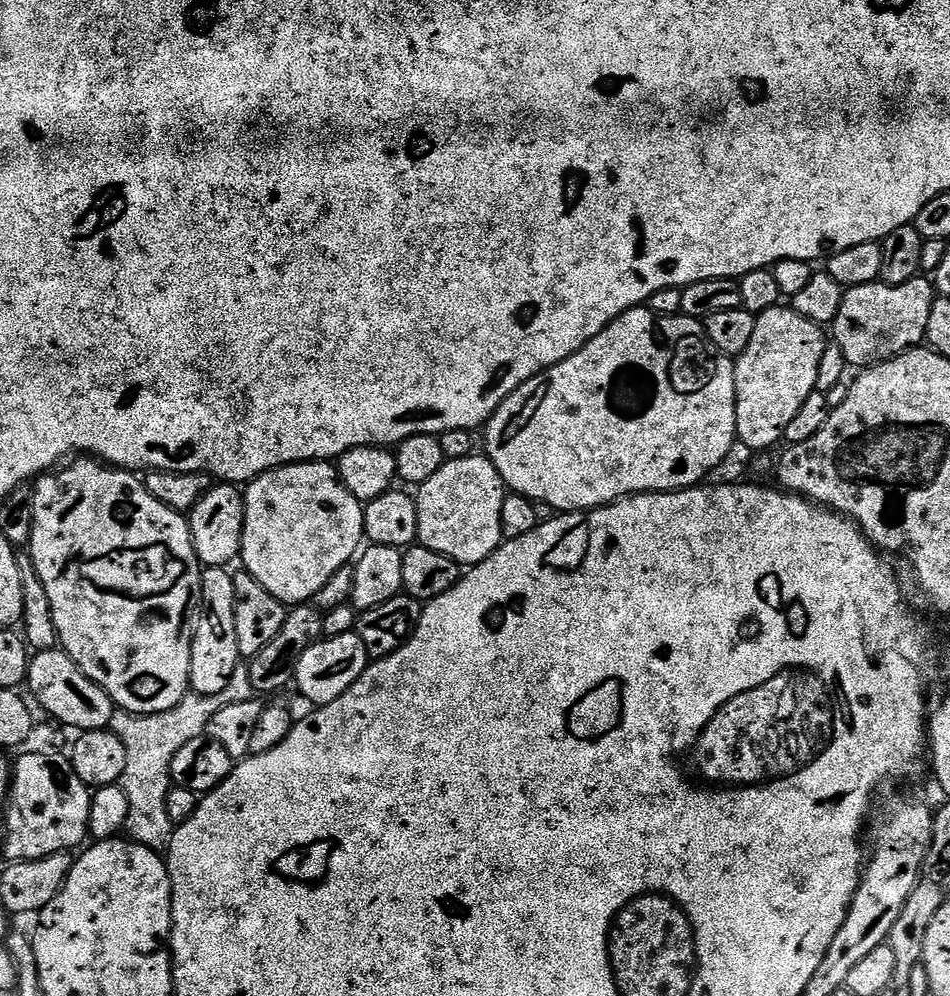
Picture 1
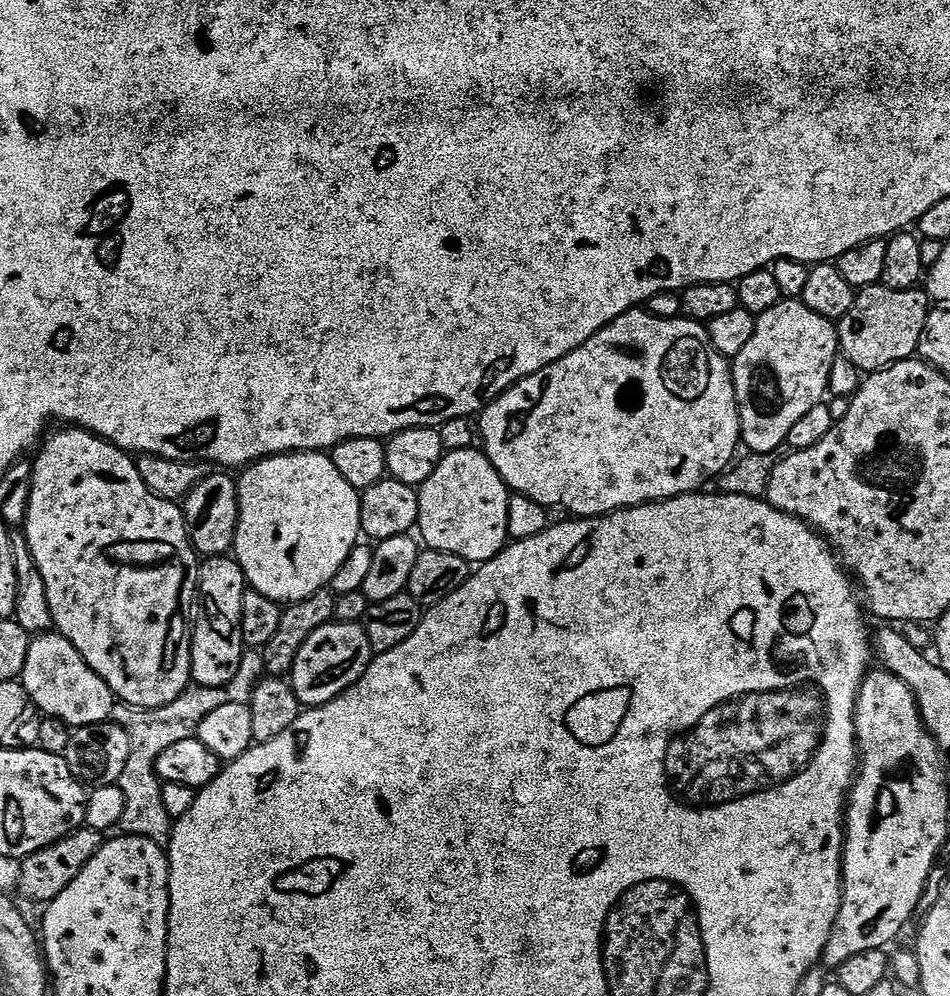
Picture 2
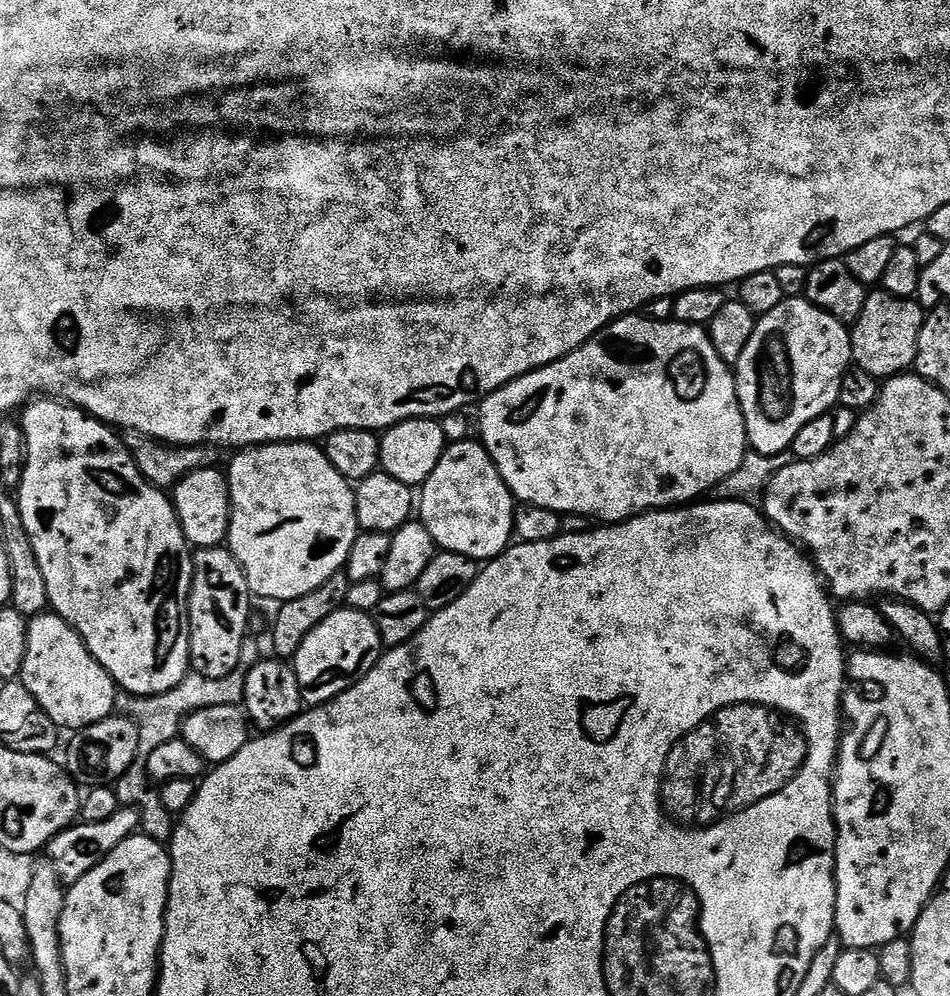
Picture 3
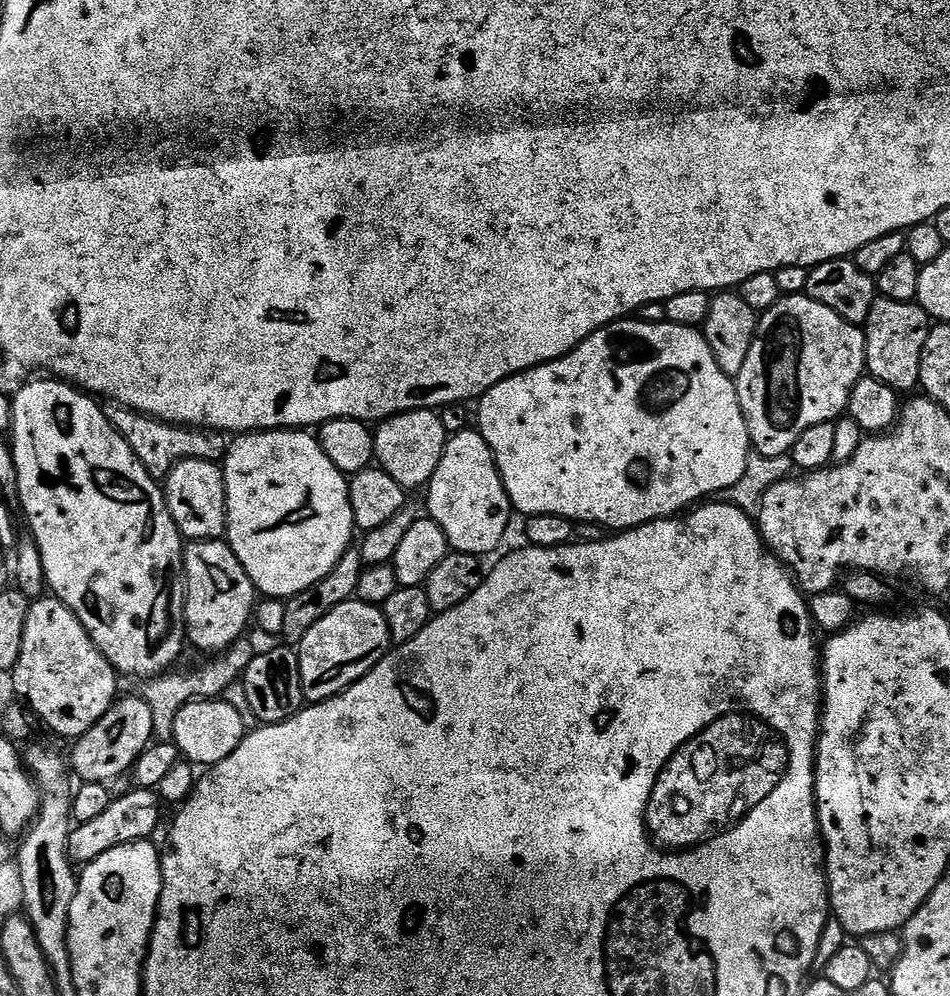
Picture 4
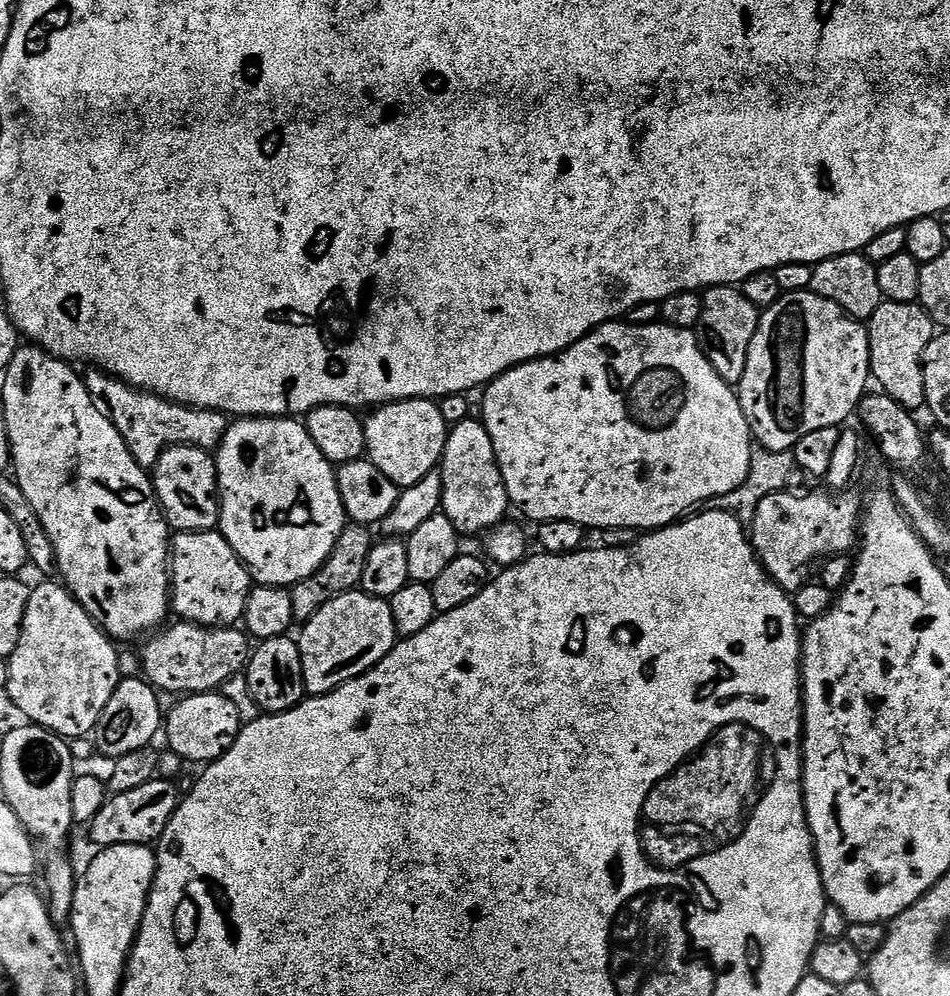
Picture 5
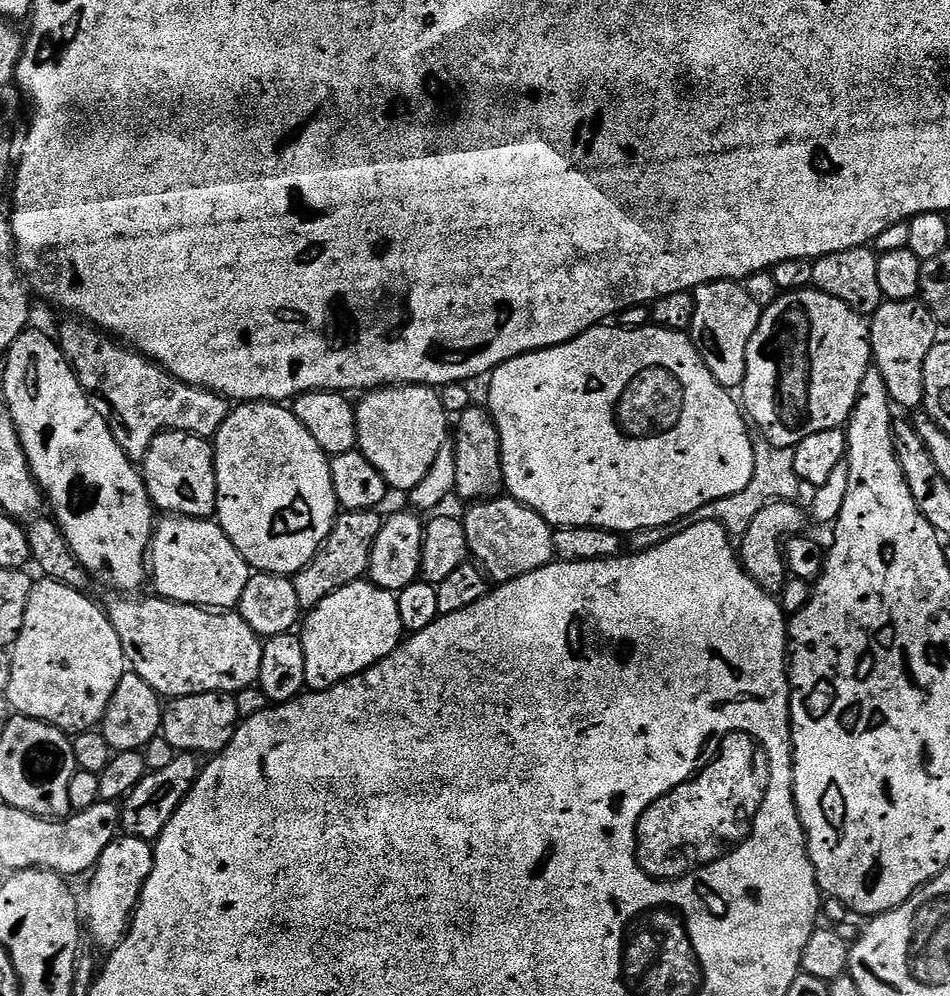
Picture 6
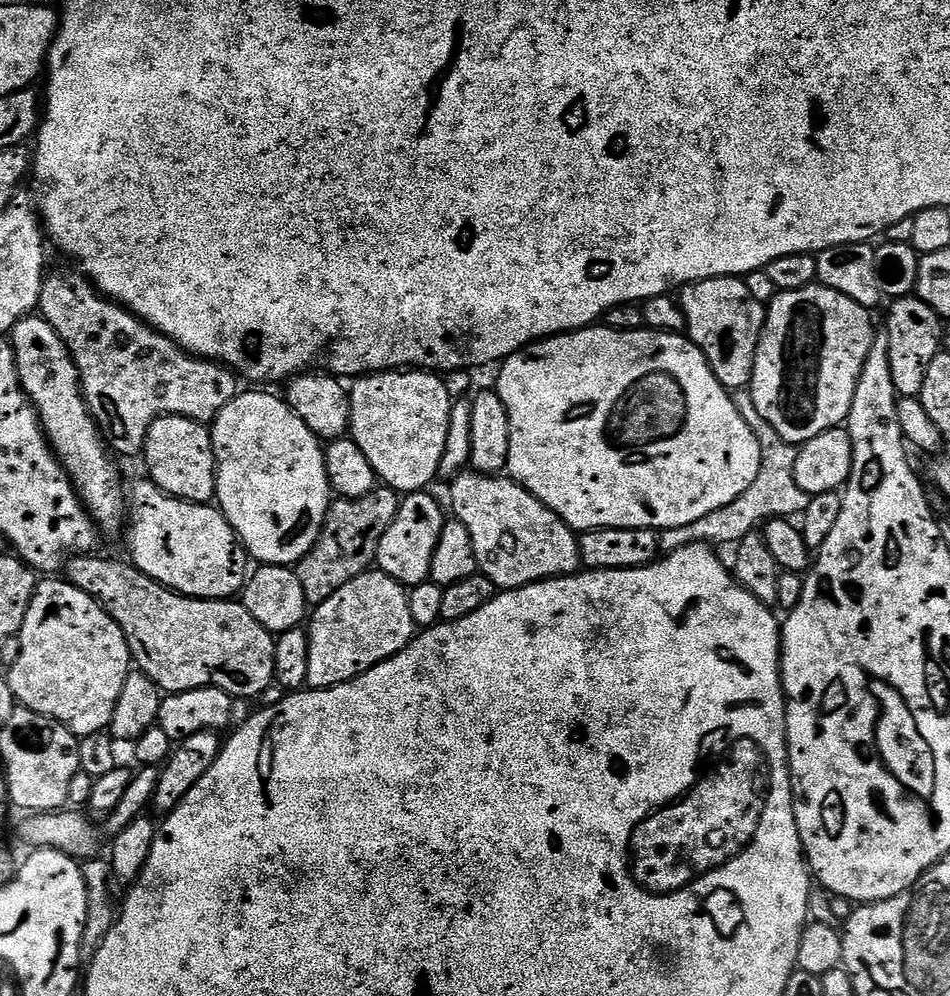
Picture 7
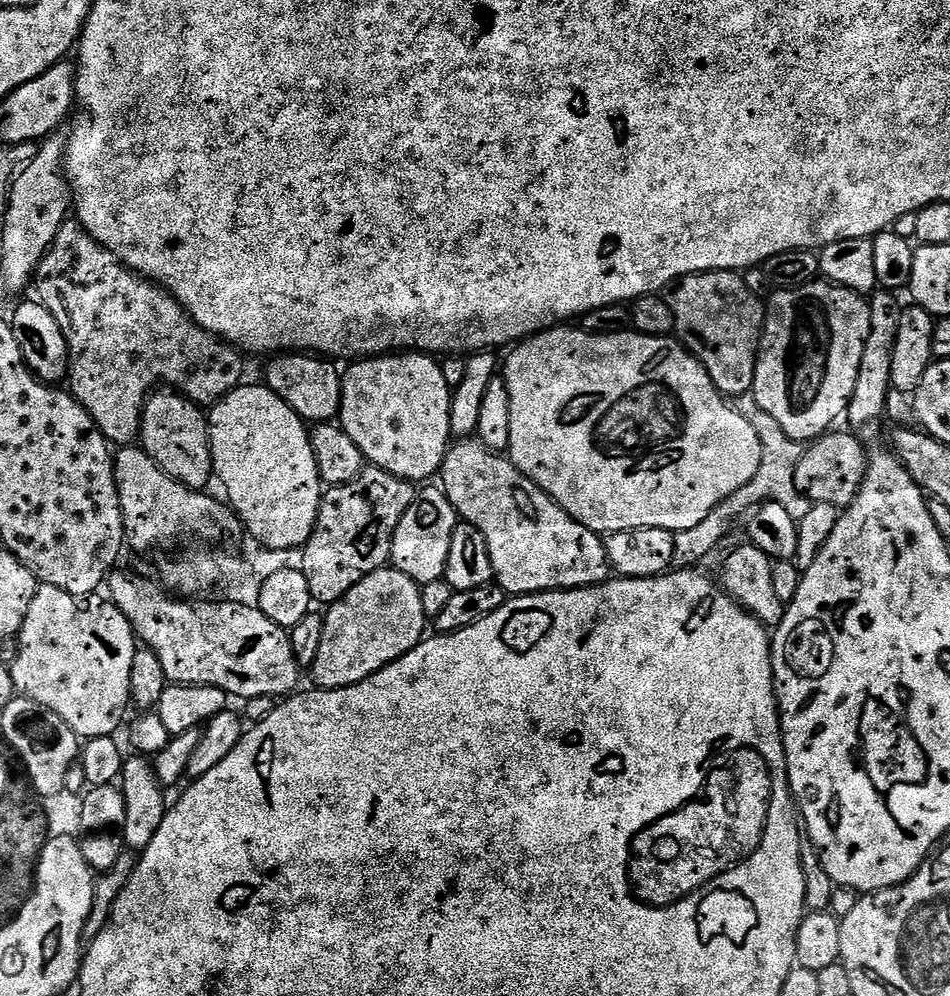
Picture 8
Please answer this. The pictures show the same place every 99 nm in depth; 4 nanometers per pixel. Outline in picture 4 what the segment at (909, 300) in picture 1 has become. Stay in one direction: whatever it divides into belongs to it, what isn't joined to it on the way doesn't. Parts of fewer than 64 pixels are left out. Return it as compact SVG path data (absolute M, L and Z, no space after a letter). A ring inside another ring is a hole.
M878 298L862 327L866 338L867 375L886 382L886 386L895 388L900 394L905 394L912 387L915 389L920 383L922 350L926 346L928 333L934 327L928 311L915 302L907 304Z

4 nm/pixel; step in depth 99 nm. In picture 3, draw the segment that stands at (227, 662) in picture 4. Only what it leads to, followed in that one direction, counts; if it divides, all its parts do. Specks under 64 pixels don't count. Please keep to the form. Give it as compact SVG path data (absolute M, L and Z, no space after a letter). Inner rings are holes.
M252 638L245 639L242 646L242 658L240 667L236 668L226 678L206 678L202 674L189 671L188 675L174 686L174 690L166 690L157 696L130 696L127 694L117 695L116 707L125 716L129 716L138 726L138 757L147 758L151 752L158 750L162 742L170 742L181 735L184 720L192 712L197 712L210 706L239 705L244 699L244 687L246 678L257 660L261 659L262 652Z

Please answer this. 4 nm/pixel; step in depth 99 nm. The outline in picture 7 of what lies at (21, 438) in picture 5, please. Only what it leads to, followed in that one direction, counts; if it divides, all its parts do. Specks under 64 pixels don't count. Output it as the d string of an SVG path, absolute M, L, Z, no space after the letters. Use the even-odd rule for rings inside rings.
M39 314L27 316L25 320L18 322L18 326L14 326L11 330L10 339L16 355L16 369L20 375L20 385L28 395L28 401L34 405L36 412L40 415L40 425L44 428L48 443L60 459L60 465L67 472L77 496L88 509L88 515L105 533L106 531L116 532L120 527L121 531L126 524L126 488L125 485L124 488L120 485L120 472L116 469L115 462L111 460L113 457L102 439L102 433L96 427L91 412L88 411L88 403L84 400L80 387L80 375L66 342L62 342L54 326L50 326L50 322L46 322Z

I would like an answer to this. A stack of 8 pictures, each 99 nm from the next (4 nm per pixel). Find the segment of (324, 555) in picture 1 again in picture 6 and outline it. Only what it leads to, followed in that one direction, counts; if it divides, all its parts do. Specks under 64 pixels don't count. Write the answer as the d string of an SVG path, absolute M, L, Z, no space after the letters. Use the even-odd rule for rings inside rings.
M240 402L233 407L232 412L222 422L222 430L214 438L214 451L216 454L216 515L220 529L228 535L230 542L242 554L242 558L248 564L249 569L257 573L268 573L284 577L293 577L301 572L310 561L320 552L320 547L326 542L330 530L334 526L338 515L338 505L334 486L332 485L332 475L330 474L330 457L310 438L310 430L298 422L298 418L292 412L291 407L280 402Z

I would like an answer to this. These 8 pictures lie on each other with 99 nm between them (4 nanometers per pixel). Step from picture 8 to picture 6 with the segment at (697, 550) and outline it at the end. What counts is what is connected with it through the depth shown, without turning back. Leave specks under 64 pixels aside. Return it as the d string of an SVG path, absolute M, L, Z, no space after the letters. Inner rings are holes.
M752 436L752 449L754 450L754 474L750 478L750 486L738 494L730 494L721 500L710 502L699 508L690 518L691 523L718 523L733 538L743 537L746 530L750 530L750 522L761 513L766 506L777 502L799 501L802 481L794 470L794 451L790 448L775 448L763 436Z

